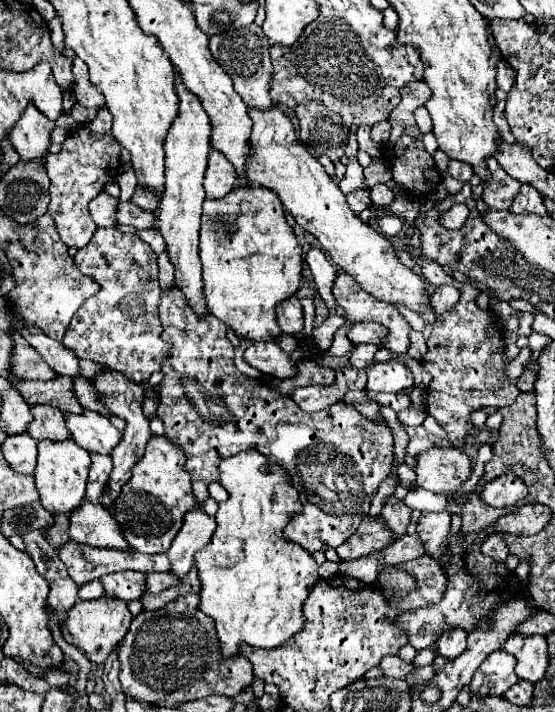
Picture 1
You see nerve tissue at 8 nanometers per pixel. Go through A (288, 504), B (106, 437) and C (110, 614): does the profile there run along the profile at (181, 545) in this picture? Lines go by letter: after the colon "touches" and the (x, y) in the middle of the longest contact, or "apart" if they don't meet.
A: touches (207, 542)
B: apart
C: apart

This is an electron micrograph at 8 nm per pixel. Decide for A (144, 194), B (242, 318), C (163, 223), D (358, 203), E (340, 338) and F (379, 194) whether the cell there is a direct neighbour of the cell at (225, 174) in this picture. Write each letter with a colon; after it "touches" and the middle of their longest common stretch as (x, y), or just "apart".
A: apart
B: touches (222, 197)
C: touches (204, 173)
D: apart
E: apart
F: apart

